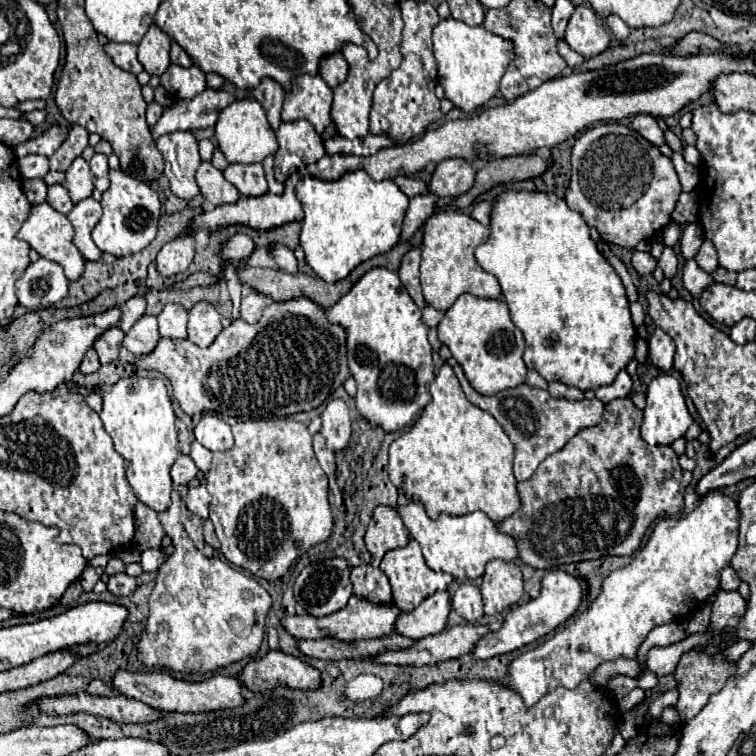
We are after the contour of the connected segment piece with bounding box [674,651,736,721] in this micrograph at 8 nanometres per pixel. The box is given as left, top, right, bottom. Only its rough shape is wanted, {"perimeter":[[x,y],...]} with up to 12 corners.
{"perimeter":[[684,653],[674,673],[680,719],[698,715],[734,665],[722,653]]}

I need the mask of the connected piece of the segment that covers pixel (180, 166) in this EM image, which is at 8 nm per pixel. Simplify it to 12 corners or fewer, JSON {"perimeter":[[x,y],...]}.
{"perimeter":[[190,131],[158,141],[174,195],[200,193],[198,143]]}

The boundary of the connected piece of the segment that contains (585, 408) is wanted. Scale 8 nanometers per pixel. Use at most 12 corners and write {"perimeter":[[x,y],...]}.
{"perimeter":[[454,367],[466,399],[514,443],[514,477],[602,419],[604,403],[520,385],[484,397]]}

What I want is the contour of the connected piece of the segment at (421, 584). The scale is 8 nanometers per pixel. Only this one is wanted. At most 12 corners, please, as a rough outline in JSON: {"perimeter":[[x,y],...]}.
{"perimeter":[[420,545],[384,555],[380,569],[400,611],[414,611],[426,597],[454,581],[432,571]]}

